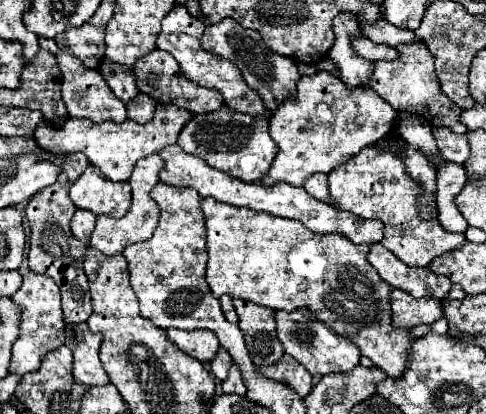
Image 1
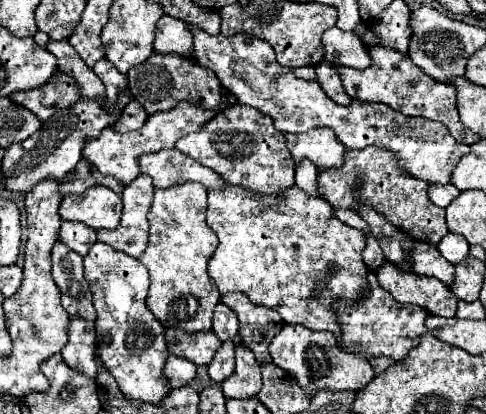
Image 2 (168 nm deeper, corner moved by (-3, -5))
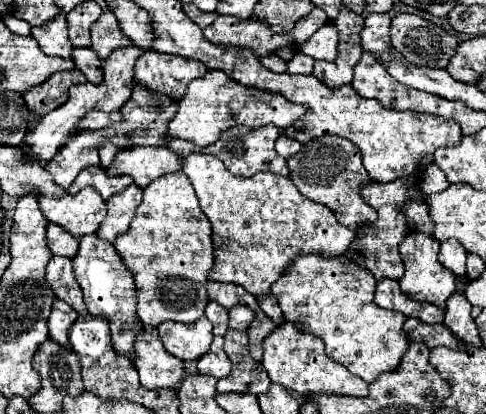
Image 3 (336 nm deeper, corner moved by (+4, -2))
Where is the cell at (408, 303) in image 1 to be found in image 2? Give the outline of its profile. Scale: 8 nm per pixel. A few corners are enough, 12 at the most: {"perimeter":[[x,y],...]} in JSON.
{"perimeter":[[368,268],[360,301],[338,299],[340,349],[400,363],[426,333]]}

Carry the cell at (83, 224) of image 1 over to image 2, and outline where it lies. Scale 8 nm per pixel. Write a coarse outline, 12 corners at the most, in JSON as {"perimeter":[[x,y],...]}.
{"perimeter":[[64,221],[60,239],[78,255],[96,243],[96,231],[84,223]]}

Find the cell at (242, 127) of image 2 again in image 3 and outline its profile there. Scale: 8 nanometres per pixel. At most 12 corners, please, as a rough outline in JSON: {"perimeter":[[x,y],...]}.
{"perimeter":[[273,124],[233,126],[207,148],[173,138],[169,148],[187,158],[203,152],[221,158],[233,176],[271,172],[289,176],[275,152]]}

